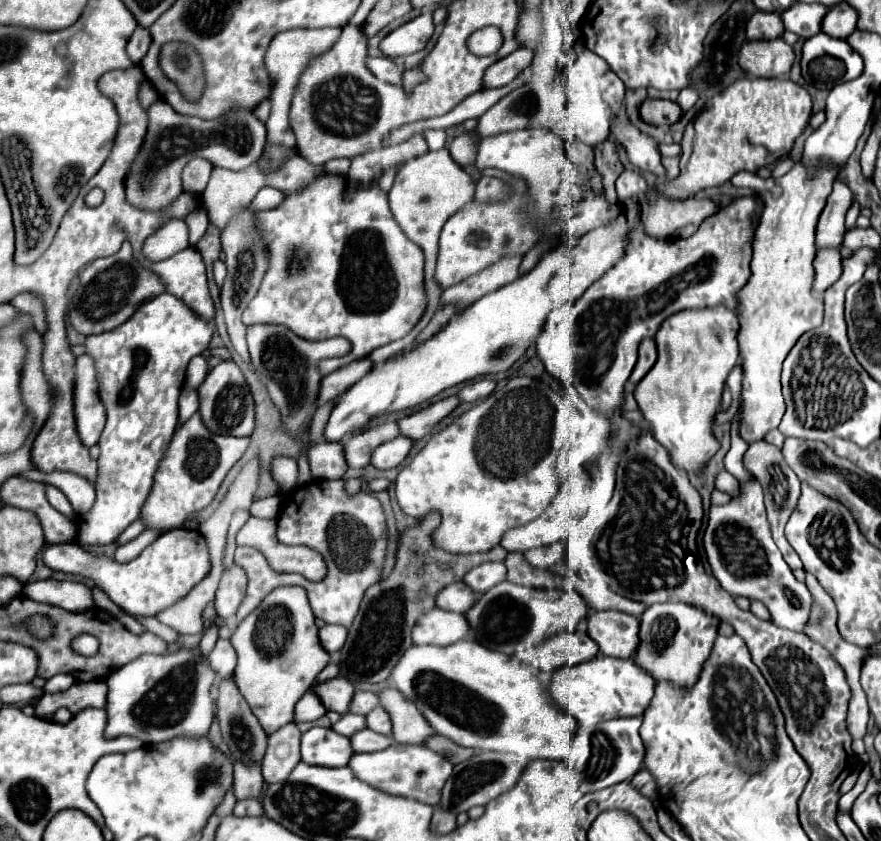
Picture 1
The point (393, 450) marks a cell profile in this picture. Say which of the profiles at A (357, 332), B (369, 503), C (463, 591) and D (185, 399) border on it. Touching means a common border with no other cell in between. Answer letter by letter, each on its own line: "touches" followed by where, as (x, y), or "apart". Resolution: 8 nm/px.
A: apart
B: apart
C: apart
D: apart

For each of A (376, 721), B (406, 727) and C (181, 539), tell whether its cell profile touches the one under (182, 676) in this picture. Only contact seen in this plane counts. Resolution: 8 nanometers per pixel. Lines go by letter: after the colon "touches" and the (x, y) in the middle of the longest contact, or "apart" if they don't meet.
A: apart
B: apart
C: apart

